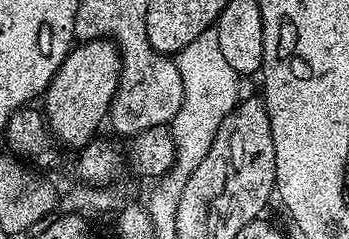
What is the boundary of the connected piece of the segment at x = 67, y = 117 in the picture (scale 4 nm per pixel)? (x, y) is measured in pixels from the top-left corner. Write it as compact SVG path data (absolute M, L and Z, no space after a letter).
M86 40L77 43L69 52L68 56L58 66L54 78L48 84L42 97L42 111L45 120L48 121L48 131L52 133L57 141L60 140L71 150L85 148L87 144L97 135L100 123L105 123L108 107L116 93L116 87L120 81L120 52L116 45L110 40Z

